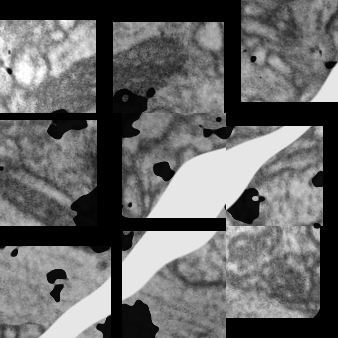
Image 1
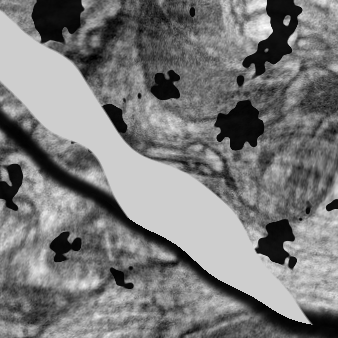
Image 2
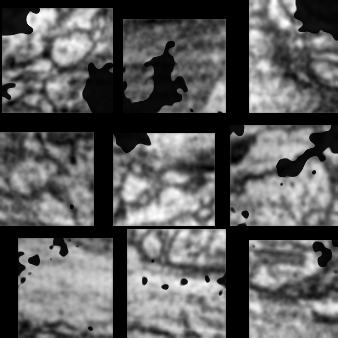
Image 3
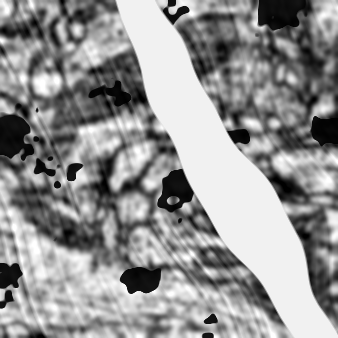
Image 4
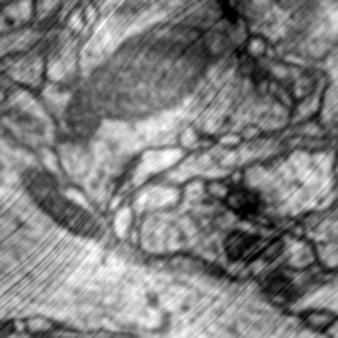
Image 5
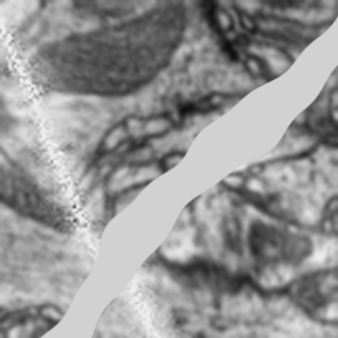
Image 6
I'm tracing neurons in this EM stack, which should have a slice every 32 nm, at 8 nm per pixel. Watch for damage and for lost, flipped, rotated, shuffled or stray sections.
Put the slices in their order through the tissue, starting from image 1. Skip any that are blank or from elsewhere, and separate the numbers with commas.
1, 4, 5, 6, 2, 3

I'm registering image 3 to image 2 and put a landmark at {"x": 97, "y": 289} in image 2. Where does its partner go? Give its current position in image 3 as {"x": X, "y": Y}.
{"x": 258, "y": 285}

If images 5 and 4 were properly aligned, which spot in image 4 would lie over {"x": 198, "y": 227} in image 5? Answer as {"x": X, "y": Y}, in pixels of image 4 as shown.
{"x": 173, "y": 246}

